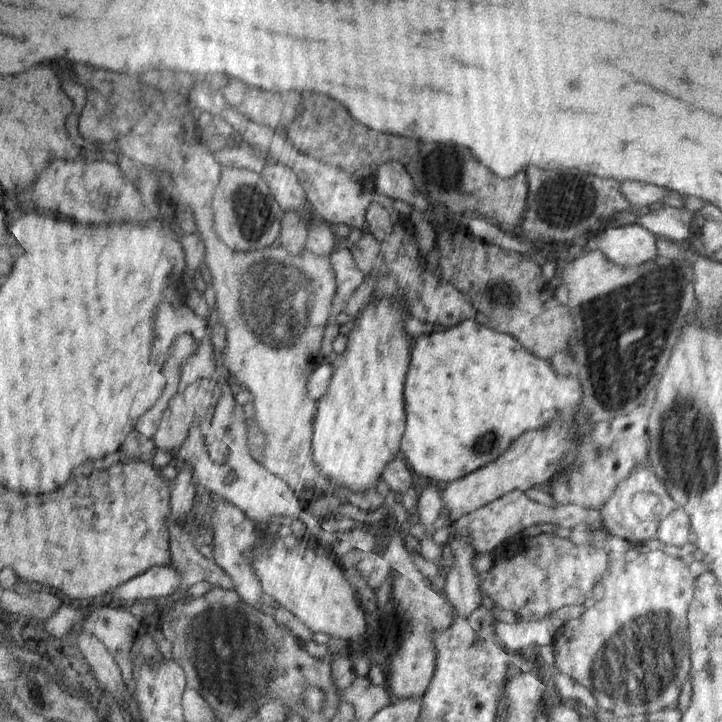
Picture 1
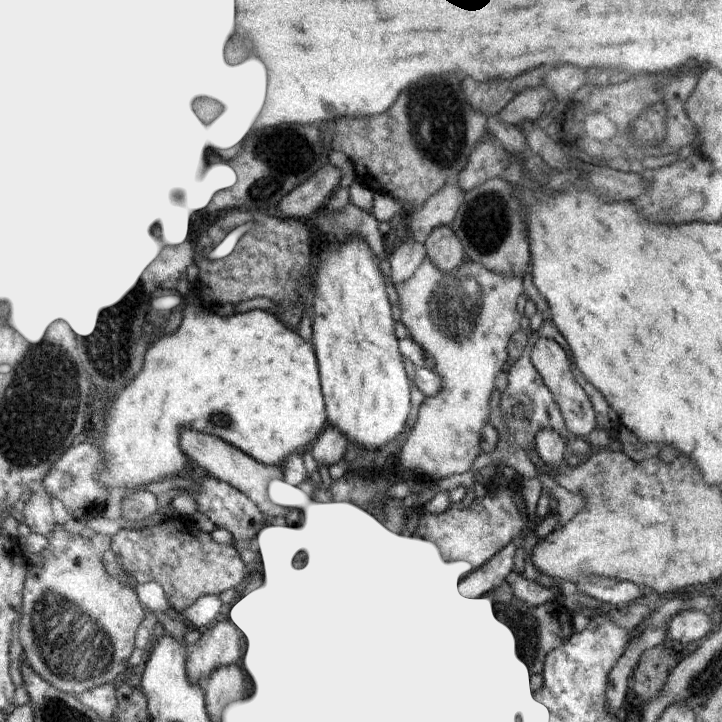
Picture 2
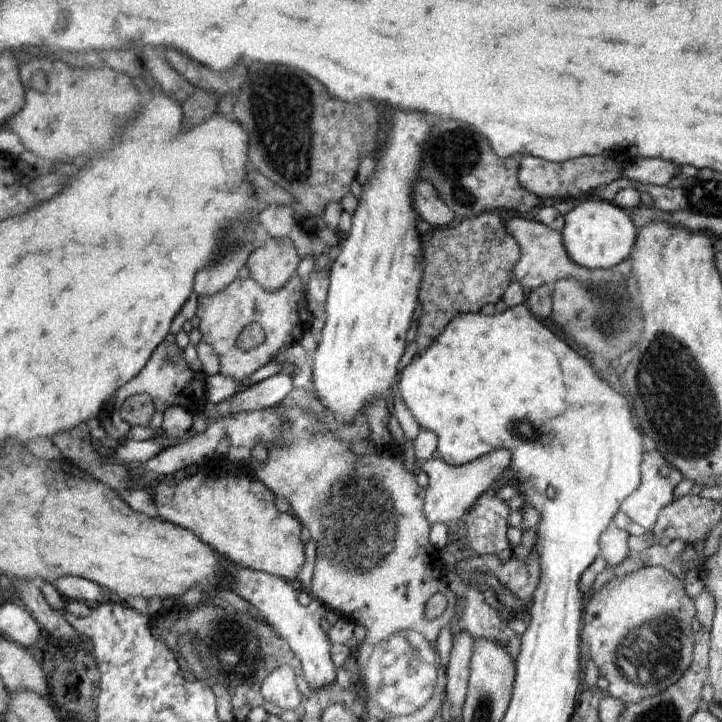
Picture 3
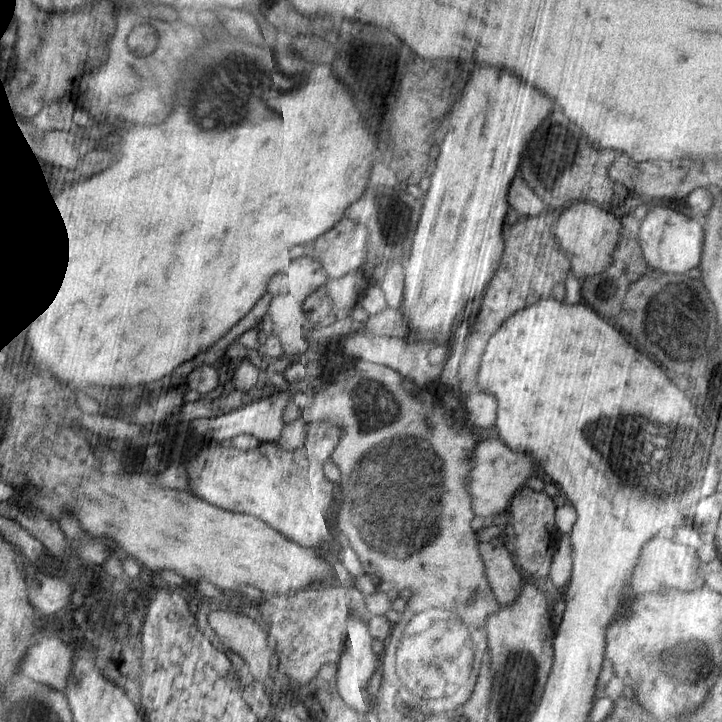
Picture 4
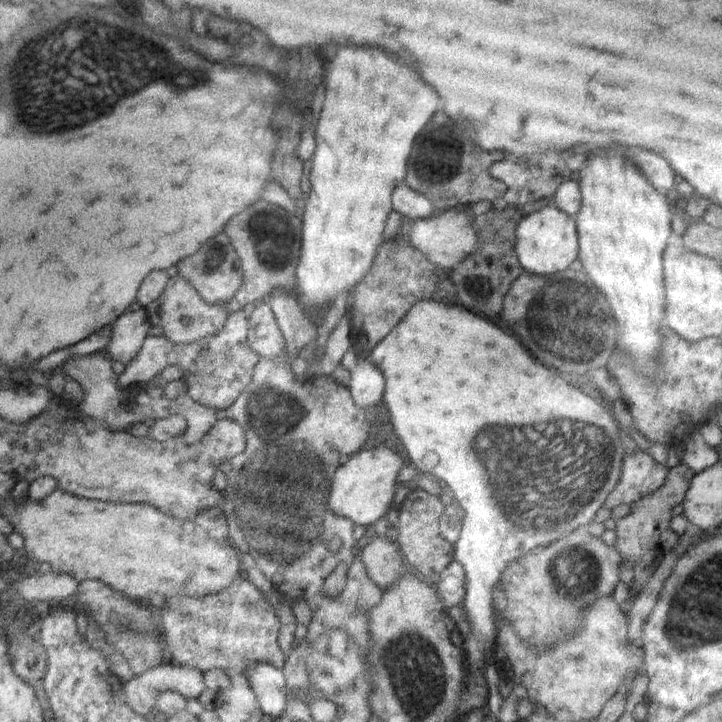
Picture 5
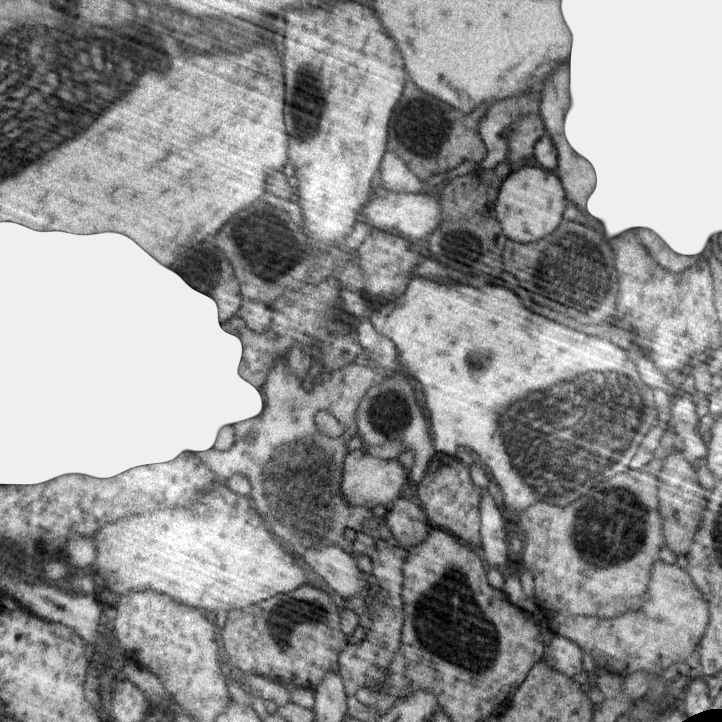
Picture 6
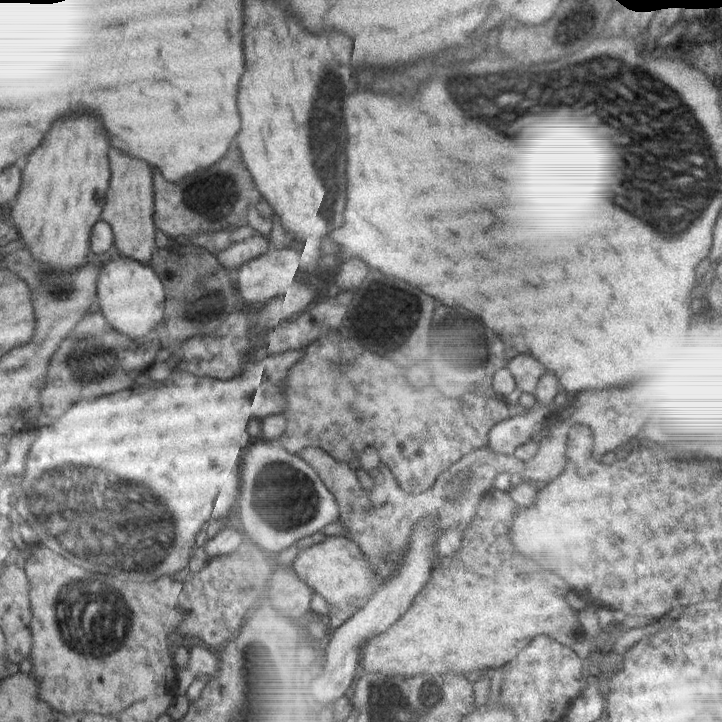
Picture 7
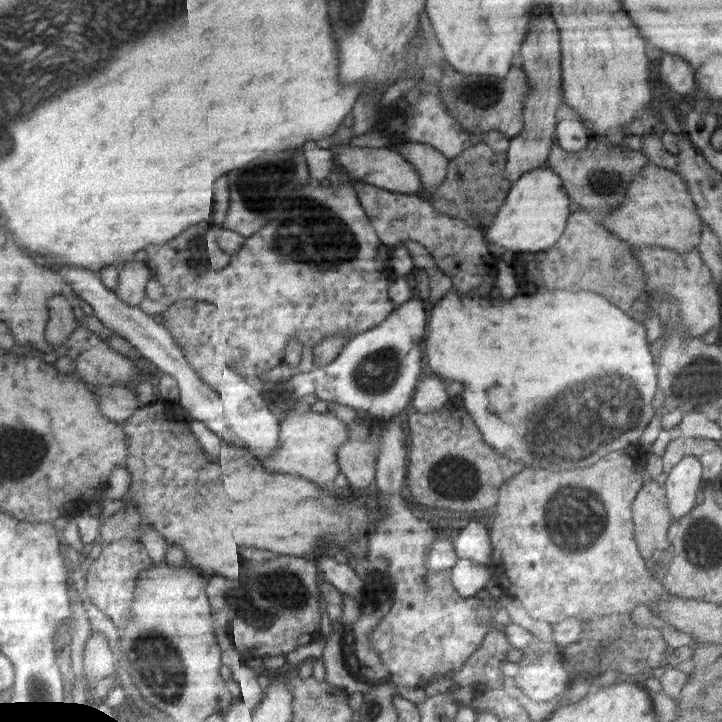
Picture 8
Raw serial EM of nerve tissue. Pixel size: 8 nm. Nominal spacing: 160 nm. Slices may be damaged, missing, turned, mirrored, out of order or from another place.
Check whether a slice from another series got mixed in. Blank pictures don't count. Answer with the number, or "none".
none

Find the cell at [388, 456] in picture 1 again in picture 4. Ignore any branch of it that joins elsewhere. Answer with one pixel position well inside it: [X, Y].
[460, 248]

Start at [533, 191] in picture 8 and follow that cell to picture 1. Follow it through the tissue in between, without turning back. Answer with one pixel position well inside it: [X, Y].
[629, 245]

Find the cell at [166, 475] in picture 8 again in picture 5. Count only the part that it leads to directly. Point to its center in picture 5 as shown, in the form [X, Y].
[133, 548]

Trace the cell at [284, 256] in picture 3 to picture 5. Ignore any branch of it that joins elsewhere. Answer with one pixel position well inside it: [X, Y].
[215, 270]

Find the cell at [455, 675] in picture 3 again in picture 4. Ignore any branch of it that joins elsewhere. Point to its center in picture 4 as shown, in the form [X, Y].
[476, 708]

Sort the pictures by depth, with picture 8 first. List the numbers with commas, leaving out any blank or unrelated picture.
8, 7, 6, 5, 4, 3, 2, 1

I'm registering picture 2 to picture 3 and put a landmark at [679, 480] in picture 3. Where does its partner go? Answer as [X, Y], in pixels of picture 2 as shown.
[42, 480]

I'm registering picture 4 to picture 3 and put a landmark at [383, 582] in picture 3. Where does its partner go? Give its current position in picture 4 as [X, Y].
[426, 560]

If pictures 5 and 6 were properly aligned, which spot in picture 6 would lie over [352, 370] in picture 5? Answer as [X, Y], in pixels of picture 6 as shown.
[362, 353]

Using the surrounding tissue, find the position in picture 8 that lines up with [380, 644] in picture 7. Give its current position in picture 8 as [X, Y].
[285, 518]

